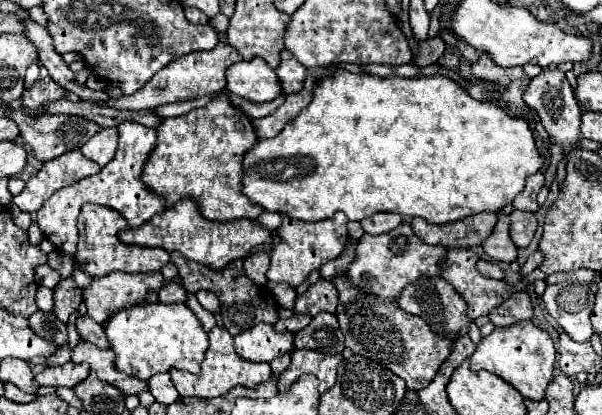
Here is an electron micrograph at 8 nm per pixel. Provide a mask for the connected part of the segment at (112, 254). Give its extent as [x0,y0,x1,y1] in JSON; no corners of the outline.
[75,204,169,278]

